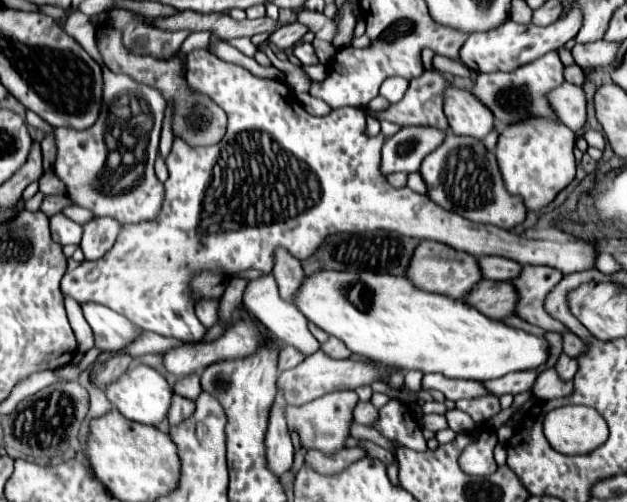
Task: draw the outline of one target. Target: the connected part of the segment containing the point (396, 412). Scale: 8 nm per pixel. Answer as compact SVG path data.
M390 400L386 406L382 406L372 428L376 428L384 438L388 438L394 444L394 448L404 446L416 452L428 450L422 430L418 428L418 424L406 418L406 408L400 400Z

